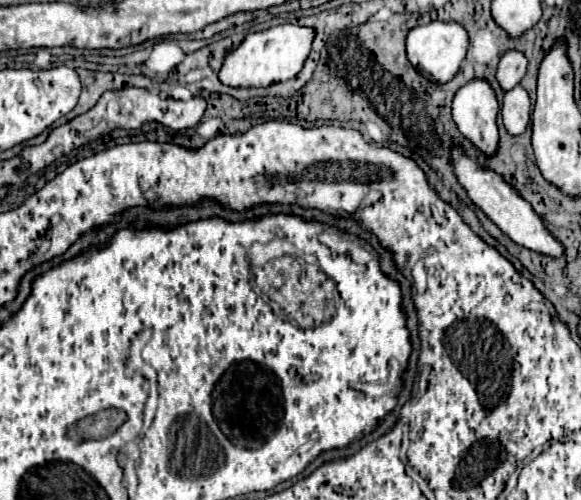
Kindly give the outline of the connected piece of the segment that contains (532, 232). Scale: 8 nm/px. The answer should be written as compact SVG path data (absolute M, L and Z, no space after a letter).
M453 149L453 169L457 173L459 183L465 187L469 199L505 233L509 235L511 241L515 241L521 247L539 251L543 255L551 255L551 257L559 257L563 253L561 243L545 229L541 217L537 217L537 213L533 211L533 207L519 197L519 193L505 183L497 173L493 171L485 171L481 169L479 163L475 163L473 159L469 159L463 149Z

